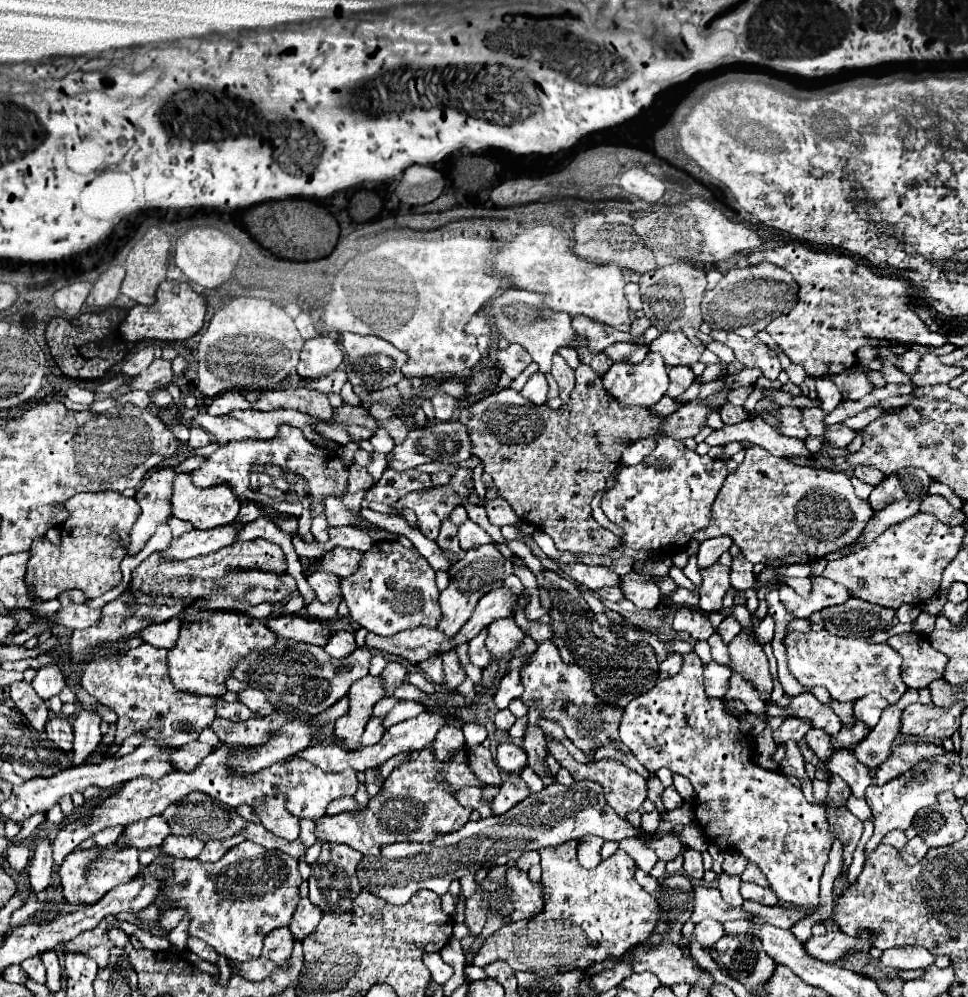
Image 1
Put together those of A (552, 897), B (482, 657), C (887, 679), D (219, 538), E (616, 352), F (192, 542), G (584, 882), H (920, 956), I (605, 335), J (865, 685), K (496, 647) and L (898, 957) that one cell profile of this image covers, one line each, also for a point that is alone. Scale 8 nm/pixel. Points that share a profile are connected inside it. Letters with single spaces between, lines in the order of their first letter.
A G
B
C J
D F
E
H L
I
K

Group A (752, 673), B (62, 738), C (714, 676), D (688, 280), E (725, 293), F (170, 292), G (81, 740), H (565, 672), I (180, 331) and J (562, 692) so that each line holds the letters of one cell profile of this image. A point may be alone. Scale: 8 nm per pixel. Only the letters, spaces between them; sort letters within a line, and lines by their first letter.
A
B
C
D
E
F I
G
H J

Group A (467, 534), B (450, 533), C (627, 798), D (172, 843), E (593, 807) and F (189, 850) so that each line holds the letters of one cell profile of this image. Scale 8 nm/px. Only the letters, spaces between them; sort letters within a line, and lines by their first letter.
A
B
C
D F
E

